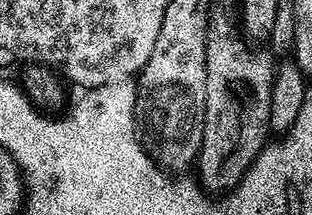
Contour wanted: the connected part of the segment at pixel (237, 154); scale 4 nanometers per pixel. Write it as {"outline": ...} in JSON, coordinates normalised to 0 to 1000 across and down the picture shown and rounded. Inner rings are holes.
{"outline":[[[692,74],[676,93],[660,219],[660,460],[654,465],[654,586],[641,595],[641,823],[635,842],[670,902],[715,907],[744,893],[766,860],[814,740],[865,656],[865,442],[878,353],[872,247],[804,247],[798,195],[769,191],[766,149],[744,153],[731,98]]]}

